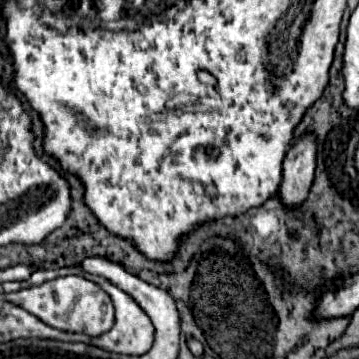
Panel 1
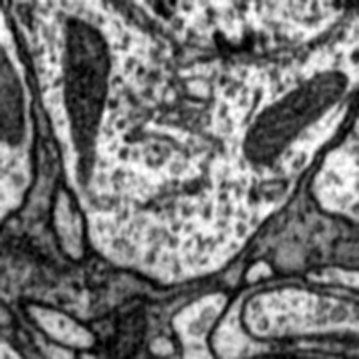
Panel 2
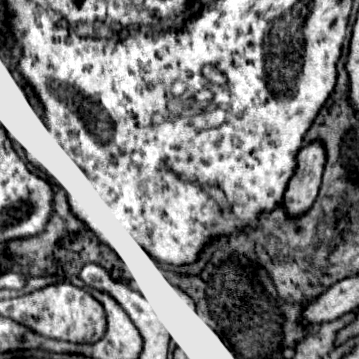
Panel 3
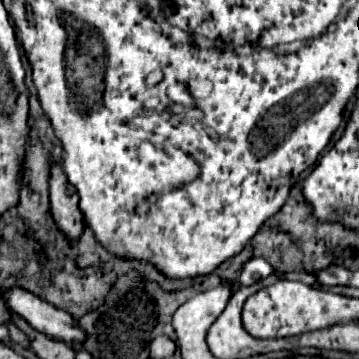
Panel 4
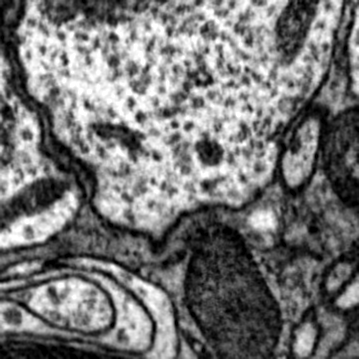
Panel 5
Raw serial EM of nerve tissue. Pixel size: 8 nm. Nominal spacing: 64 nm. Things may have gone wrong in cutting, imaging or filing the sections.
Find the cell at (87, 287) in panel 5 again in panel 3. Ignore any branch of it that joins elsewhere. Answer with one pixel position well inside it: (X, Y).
(60, 311)

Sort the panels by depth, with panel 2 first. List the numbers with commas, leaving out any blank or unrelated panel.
2, 4, 3, 1, 5

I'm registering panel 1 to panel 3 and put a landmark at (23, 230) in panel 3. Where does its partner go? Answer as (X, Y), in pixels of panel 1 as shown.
(32, 224)

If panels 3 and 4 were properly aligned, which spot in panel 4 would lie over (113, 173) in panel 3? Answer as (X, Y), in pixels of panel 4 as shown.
(252, 178)

